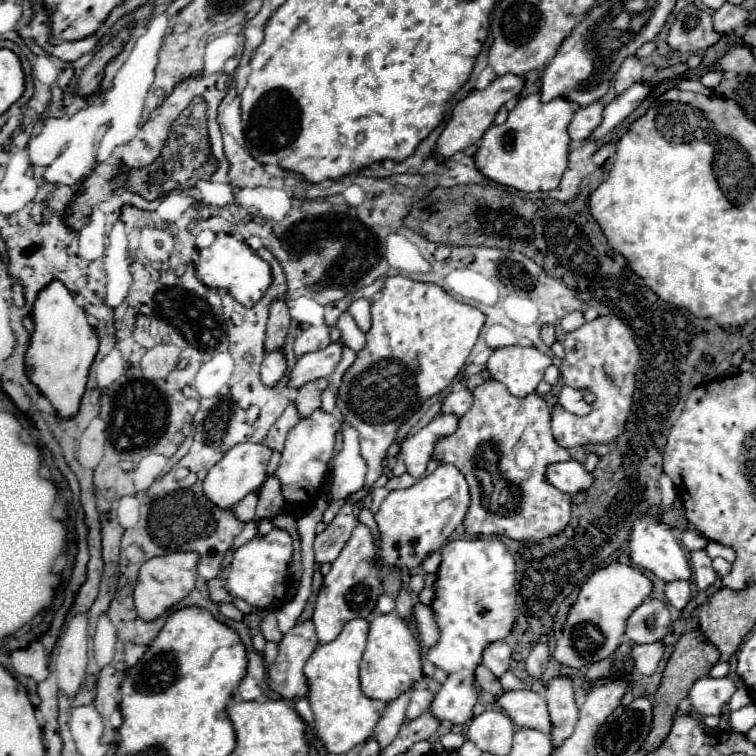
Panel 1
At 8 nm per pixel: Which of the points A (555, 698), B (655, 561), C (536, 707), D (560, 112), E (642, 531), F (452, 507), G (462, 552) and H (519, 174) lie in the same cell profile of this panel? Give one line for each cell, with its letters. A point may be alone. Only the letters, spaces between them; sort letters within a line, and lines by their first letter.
A
B E
C
D H
F
G

